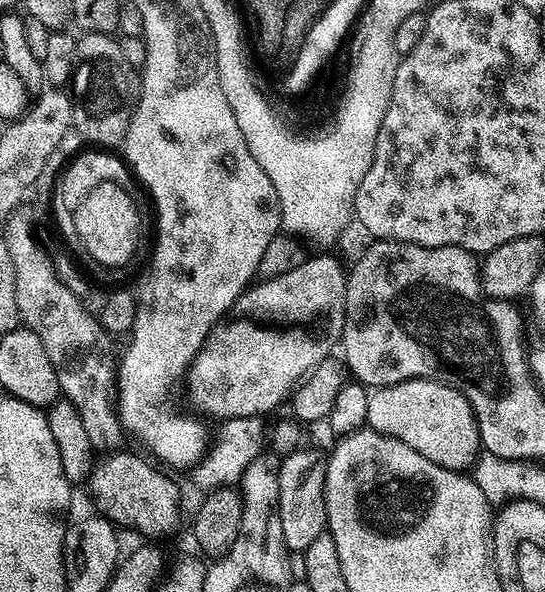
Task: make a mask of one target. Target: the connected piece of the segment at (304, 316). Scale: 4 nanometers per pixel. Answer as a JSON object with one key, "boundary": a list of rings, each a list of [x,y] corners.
{"boundary":[[[327,254],[308,256],[305,264],[293,268],[293,272],[285,272],[276,278],[259,280],[250,288],[244,290],[242,296],[236,300],[229,311],[230,317],[214,326],[211,334],[207,337],[203,350],[195,358],[189,371],[189,383],[191,382],[191,394],[195,397],[195,402],[201,409],[209,414],[213,414],[218,420],[229,418],[244,418],[245,416],[267,416],[270,410],[275,410],[279,405],[286,403],[290,399],[294,389],[310,374],[312,368],[321,364],[321,360],[332,357],[331,350],[340,345],[343,337],[343,325],[345,324],[345,292],[347,291],[348,271],[343,270],[343,266],[335,258],[330,258]]]}

